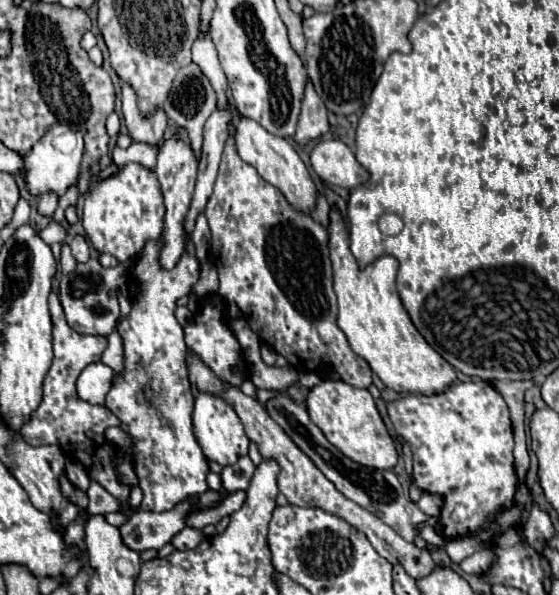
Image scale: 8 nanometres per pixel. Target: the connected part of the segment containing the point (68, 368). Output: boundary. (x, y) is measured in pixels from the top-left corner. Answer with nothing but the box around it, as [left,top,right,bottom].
[21,293,135,515]

